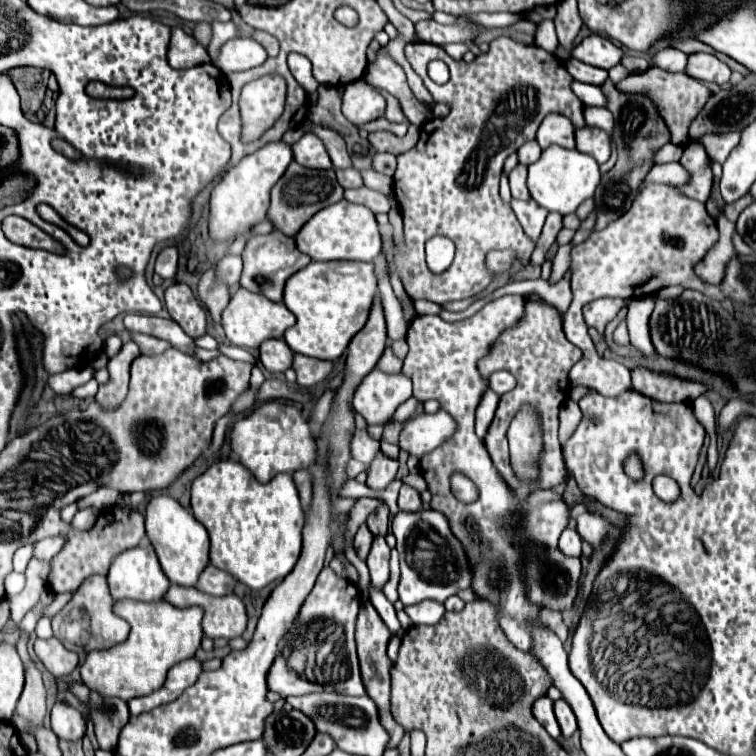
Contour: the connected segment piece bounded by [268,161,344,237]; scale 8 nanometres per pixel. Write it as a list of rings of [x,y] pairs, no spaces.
[[[296,161],[290,163],[290,167],[286,169],[286,173],[280,177],[280,181],[272,187],[272,201],[270,201],[270,209],[268,209],[268,219],[274,223],[274,227],[278,231],[282,231],[284,235],[294,237],[300,227],[320,209],[336,203],[342,199],[344,189],[338,185],[334,169],[328,171],[316,171],[316,169],[306,169],[302,165],[298,165]]]

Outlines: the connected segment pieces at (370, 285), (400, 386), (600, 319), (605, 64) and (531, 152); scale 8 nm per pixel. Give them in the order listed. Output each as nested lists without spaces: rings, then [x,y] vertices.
[[[326,261],[308,263],[294,273],[284,287],[284,305],[294,313],[296,325],[284,333],[288,347],[316,359],[338,359],[350,339],[366,323],[370,303],[378,291],[374,265],[360,261]]]
[[[374,369],[356,387],[352,405],[368,425],[378,425],[390,423],[392,413],[410,397],[412,383],[406,375],[388,375]]]
[[[598,299],[584,307],[584,319],[588,327],[594,327],[598,331],[604,331],[604,327],[618,315],[618,311],[624,307],[624,299]]]
[[[596,33],[584,37],[572,51],[572,57],[600,69],[612,69],[614,65],[620,63],[622,55],[624,53],[620,47],[616,47],[610,39]]]
[[[526,141],[526,143],[518,149],[520,163],[526,163],[526,165],[530,165],[530,163],[538,161],[540,153],[542,153],[542,149],[540,149],[540,145],[538,145],[536,141]]]

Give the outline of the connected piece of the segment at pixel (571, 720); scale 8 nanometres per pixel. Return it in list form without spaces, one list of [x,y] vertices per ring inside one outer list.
[[[564,699],[554,701],[554,715],[556,715],[556,721],[558,721],[560,729],[562,729],[562,737],[570,737],[578,729],[576,717],[574,717],[570,705]]]

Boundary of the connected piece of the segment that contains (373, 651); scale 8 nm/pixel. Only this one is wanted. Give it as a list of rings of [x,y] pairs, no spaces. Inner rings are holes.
[[[362,601],[358,617],[356,617],[356,647],[358,647],[358,661],[360,661],[360,673],[362,673],[362,683],[366,687],[368,697],[376,703],[378,707],[378,717],[382,727],[388,731],[390,741],[386,743],[386,749],[392,749],[398,745],[398,741],[402,739],[404,731],[402,727],[398,727],[398,723],[394,723],[394,717],[390,715],[390,667],[392,661],[386,655],[386,643],[390,639],[390,631],[388,627],[382,623],[382,619],[378,617],[378,613],[374,611],[370,601]]]

